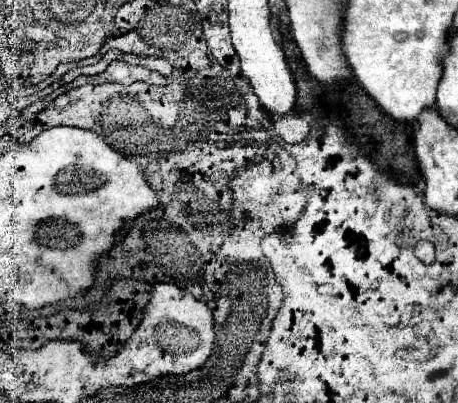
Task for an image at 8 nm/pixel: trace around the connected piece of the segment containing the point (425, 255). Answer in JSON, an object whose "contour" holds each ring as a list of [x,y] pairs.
{"contour":[[[419,241],[415,245],[415,257],[425,263],[425,265],[431,265],[435,261],[435,247],[431,241]]]}

